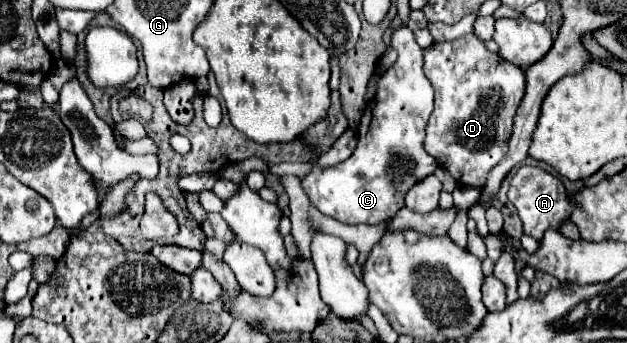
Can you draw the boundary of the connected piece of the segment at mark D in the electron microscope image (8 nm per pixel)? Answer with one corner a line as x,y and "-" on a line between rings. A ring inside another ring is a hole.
473,34
435,44
425,52
423,70
435,88
435,108
427,124
425,150
459,184
483,188
487,174
507,154
513,118
525,94
525,72
489,52

